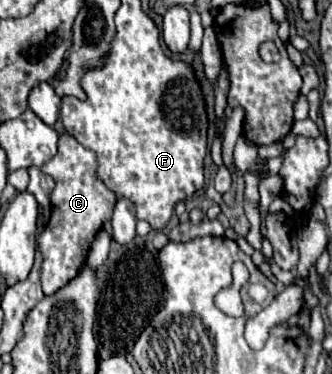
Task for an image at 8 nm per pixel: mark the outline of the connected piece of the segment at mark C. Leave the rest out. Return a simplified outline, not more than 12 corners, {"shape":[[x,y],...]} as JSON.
{"shape":[[63,133],[51,217],[39,235],[39,279],[57,293],[87,263],[115,195],[95,153]]}

